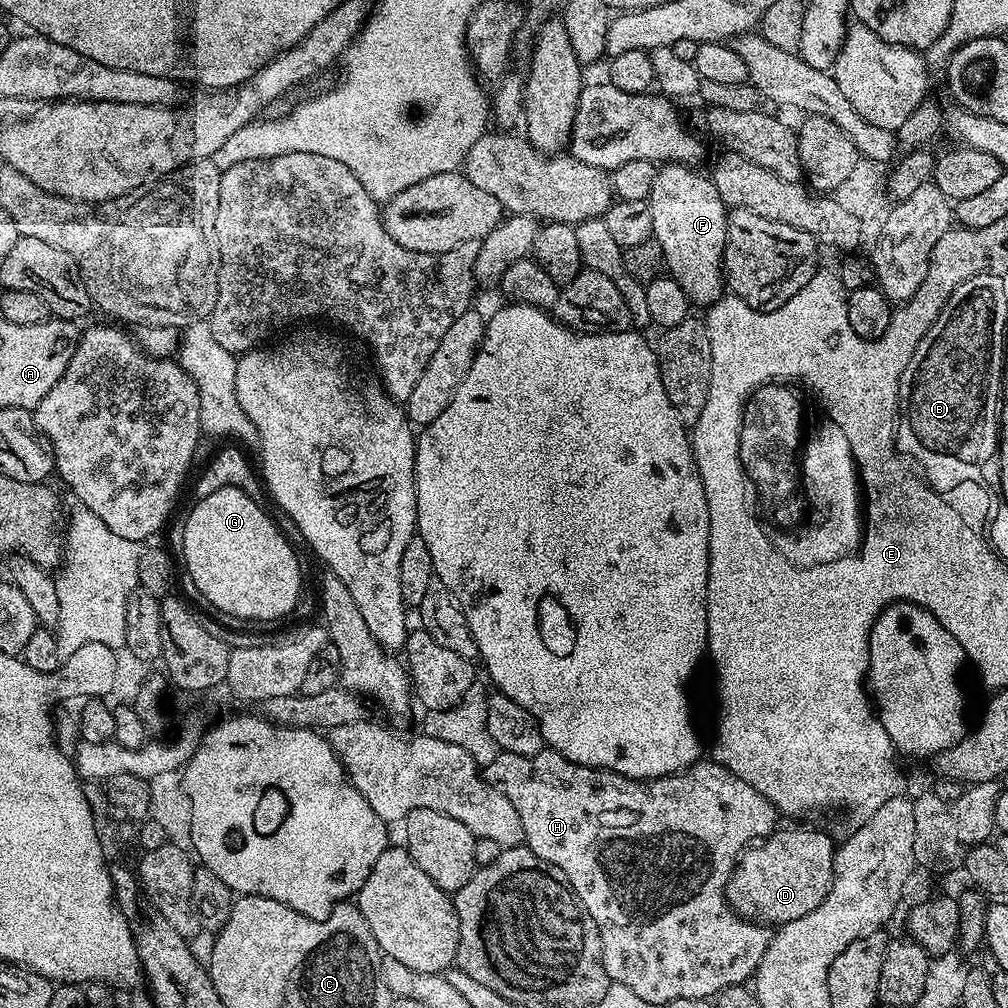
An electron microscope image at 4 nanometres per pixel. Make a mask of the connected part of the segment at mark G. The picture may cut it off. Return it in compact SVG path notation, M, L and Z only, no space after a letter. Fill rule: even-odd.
M221 486L213 492L204 492L201 500L188 512L188 517L184 520L184 564L188 567L188 576L192 579L192 584L217 608L220 612L225 612L228 616L237 616L240 620L280 620L287 612L292 612L296 608L296 603L300 600L300 560L296 557L296 552L292 549L292 544L280 533L280 528L260 509L260 504L252 496L247 496L240 486Z

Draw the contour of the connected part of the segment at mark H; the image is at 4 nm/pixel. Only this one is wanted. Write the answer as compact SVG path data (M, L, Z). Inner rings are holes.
M545 750L533 756L510 754L499 751L494 762L482 768L482 775L490 786L502 790L510 802L514 802L514 810L518 810L518 818L522 818L524 844L538 858L558 866L562 874L572 883L574 894L586 906L590 918L594 918L594 926L598 926L598 934L602 942L602 962L606 966L606 974L613 984L627 986L634 990L642 1002L654 1002L657 1006L667 1006L674 998L712 998L716 993L726 990L735 984L751 981L756 974L756 968L762 962L762 954L766 954L770 932L763 923L751 918L742 918L728 904L728 879L736 868L745 848L753 842L759 842L766 836L777 831L778 813L776 807L754 786L742 782L738 774L711 759L704 758L699 762L684 768L681 772L673 772L671 776L660 776L656 780L631 780L628 776L619 776L617 772L609 772L607 768L591 768L575 764L565 758L560 752Z

